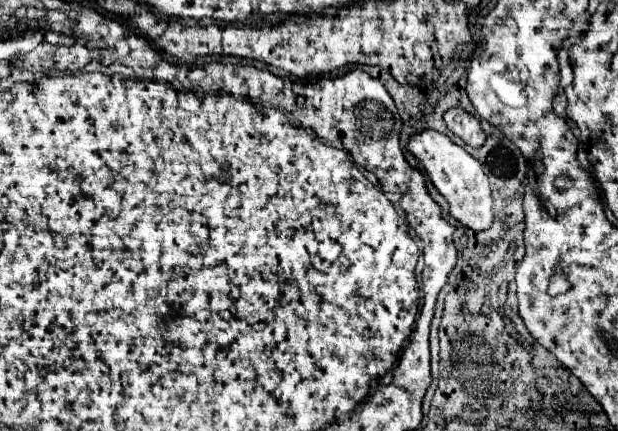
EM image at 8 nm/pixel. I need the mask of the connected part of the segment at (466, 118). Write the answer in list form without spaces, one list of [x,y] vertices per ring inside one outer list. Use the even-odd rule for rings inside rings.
[[[461,107],[449,109],[445,113],[445,123],[447,127],[459,137],[463,139],[465,145],[469,147],[481,147],[485,143],[485,133],[481,129],[479,119],[475,119],[473,115],[469,115],[467,111],[463,111]]]

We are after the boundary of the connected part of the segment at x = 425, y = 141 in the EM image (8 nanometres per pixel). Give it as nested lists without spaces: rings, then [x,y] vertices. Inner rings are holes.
[[[423,129],[419,133],[413,133],[409,137],[407,149],[425,167],[437,191],[449,201],[451,215],[461,225],[469,227],[475,233],[489,229],[489,225],[493,223],[493,197],[489,189],[489,179],[475,157],[471,157],[463,147],[455,145],[449,137],[433,129]]]

